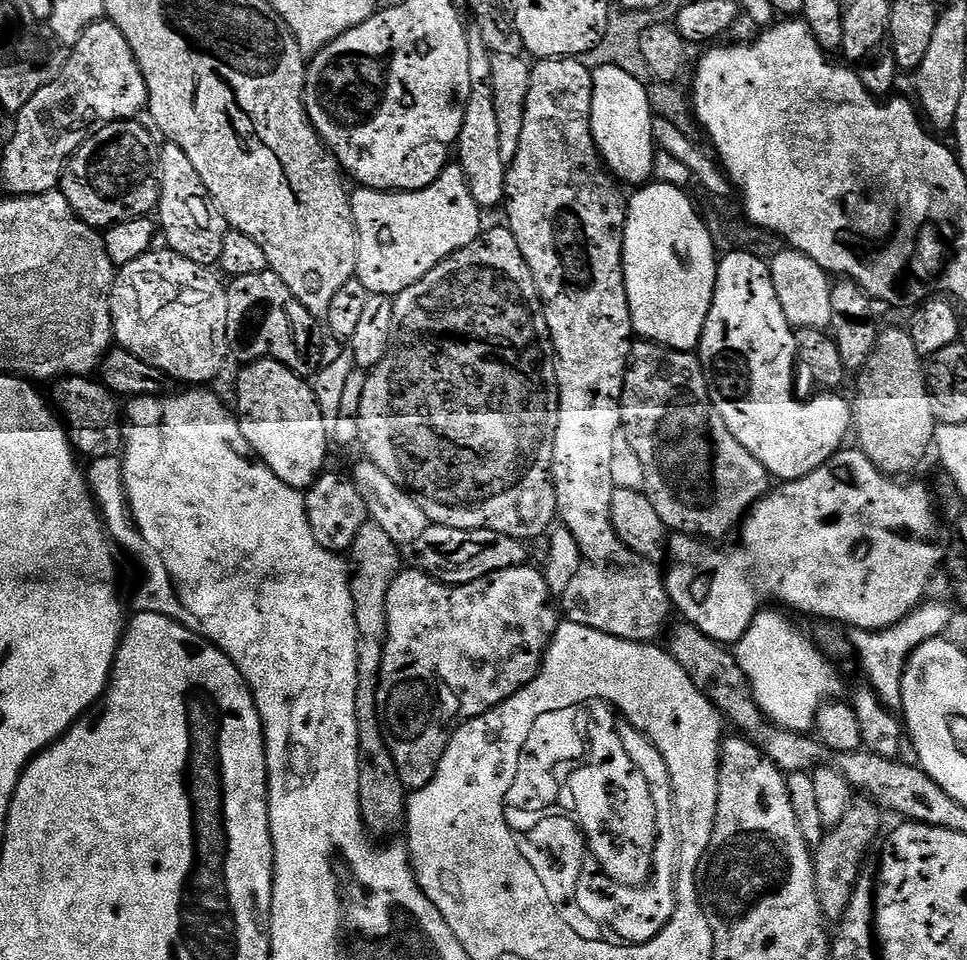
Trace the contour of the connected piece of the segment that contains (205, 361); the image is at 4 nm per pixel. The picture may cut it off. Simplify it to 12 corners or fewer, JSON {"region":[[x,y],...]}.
{"region":[[151,250],[112,283],[119,347],[184,386],[229,359],[211,267]]}

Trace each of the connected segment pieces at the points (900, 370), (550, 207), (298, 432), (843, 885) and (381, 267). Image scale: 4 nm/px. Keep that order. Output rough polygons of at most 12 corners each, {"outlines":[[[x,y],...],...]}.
{"outlines":[[[888,328],[850,401],[859,451],[904,478],[933,447],[924,364]],[[579,58],[531,65],[506,226],[560,389],[567,620],[652,642],[674,605],[612,525],[633,336],[626,196]],[[245,364],[234,412],[286,486],[325,471],[330,424],[313,385]],[[853,799],[814,848],[820,911],[846,910],[882,809]],[[459,163],[413,192],[357,187],[355,279],[395,298],[476,242]]]}

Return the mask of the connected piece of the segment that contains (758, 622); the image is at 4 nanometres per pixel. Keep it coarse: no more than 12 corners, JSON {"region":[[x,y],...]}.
{"region":[[761,610],[734,655],[765,716],[815,729],[833,661]]}

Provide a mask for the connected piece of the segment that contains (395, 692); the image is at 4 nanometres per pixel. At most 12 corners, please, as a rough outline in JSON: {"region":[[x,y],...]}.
{"region":[[539,567],[402,570],[376,708],[405,789],[540,672]]}

